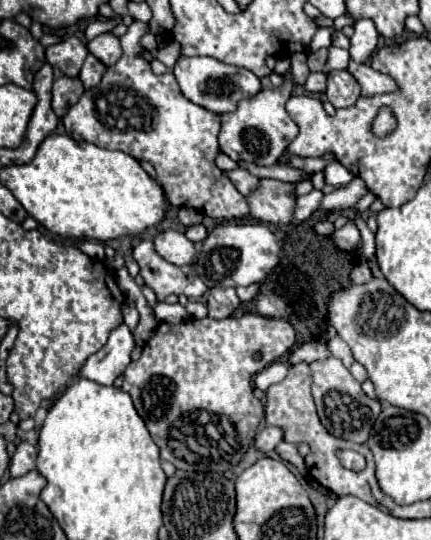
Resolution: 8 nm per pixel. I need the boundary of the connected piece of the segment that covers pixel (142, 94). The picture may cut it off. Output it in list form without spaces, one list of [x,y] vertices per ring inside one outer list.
[[[134,22],[120,38],[122,56],[106,70],[100,86],[86,90],[62,118],[74,140],[84,140],[100,148],[122,150],[138,160],[148,160],[156,168],[158,182],[166,190],[172,206],[200,210],[214,220],[234,220],[248,216],[246,198],[234,188],[230,178],[216,166],[220,116],[192,104],[182,96],[172,72],[156,76],[142,56],[142,36],[148,24]]]

